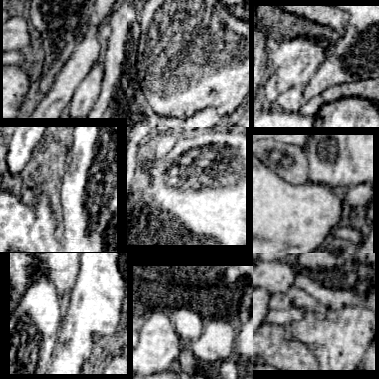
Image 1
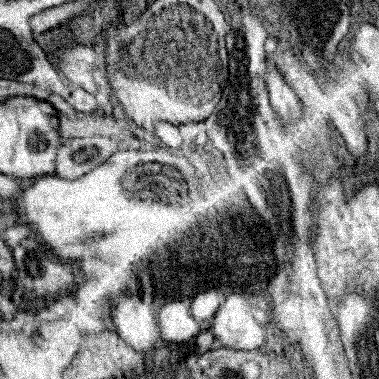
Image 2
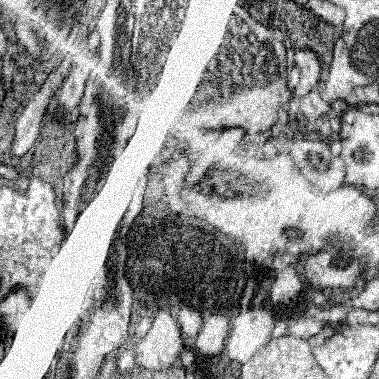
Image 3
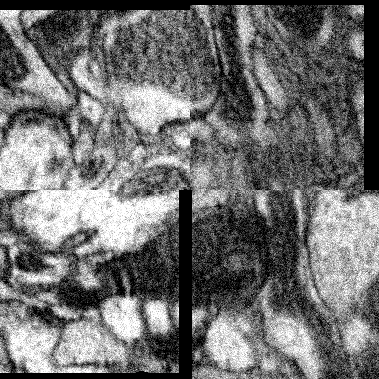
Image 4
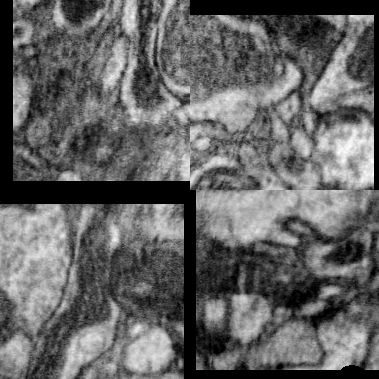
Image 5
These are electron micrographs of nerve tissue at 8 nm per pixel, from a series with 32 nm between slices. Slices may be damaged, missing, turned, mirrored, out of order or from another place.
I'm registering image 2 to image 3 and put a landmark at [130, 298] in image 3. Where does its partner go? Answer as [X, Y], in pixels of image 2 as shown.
[269, 289]

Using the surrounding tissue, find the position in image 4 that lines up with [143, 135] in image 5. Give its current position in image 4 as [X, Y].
[248, 150]

